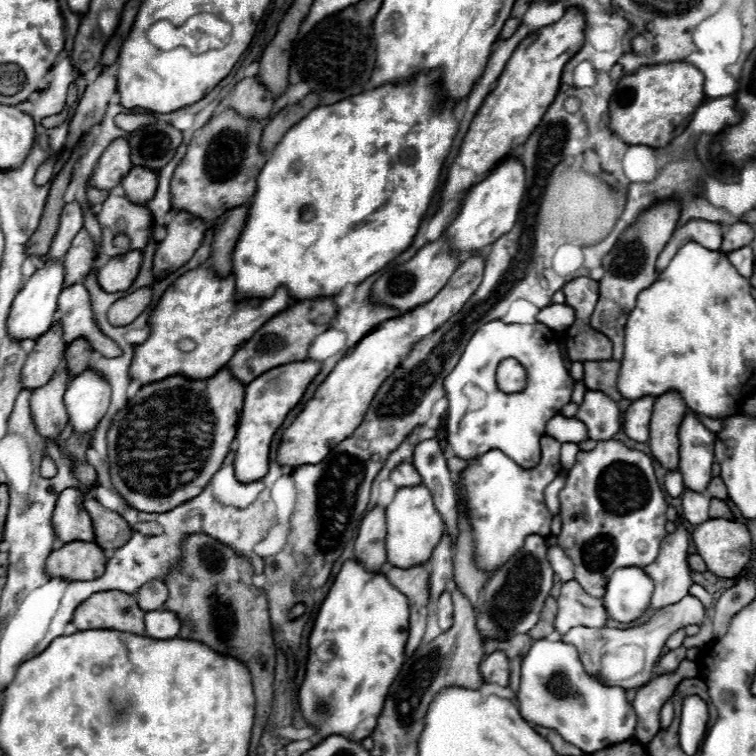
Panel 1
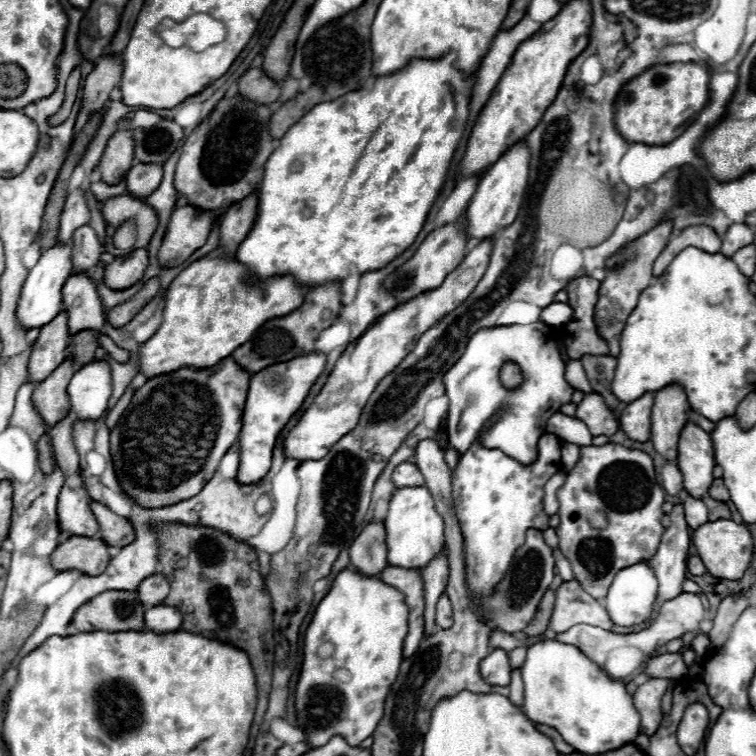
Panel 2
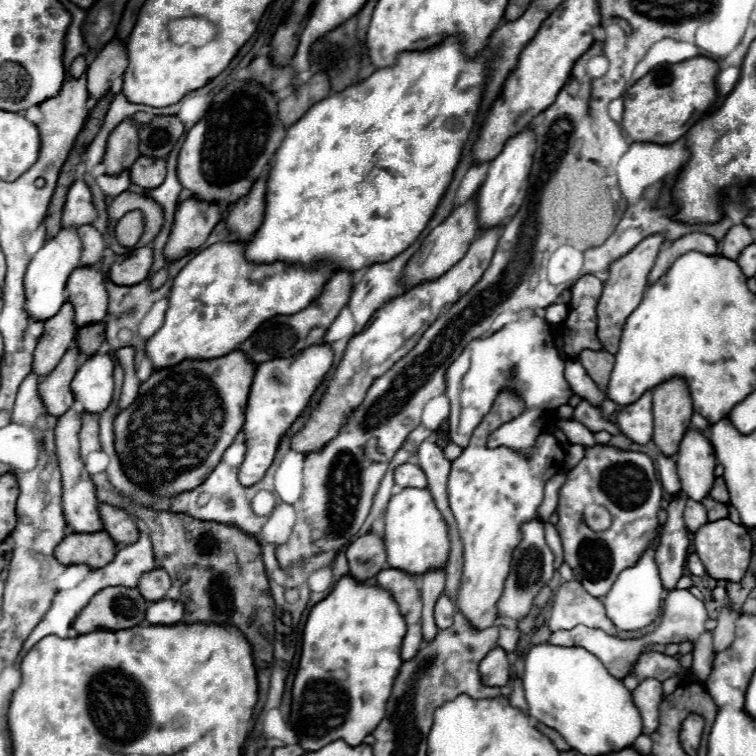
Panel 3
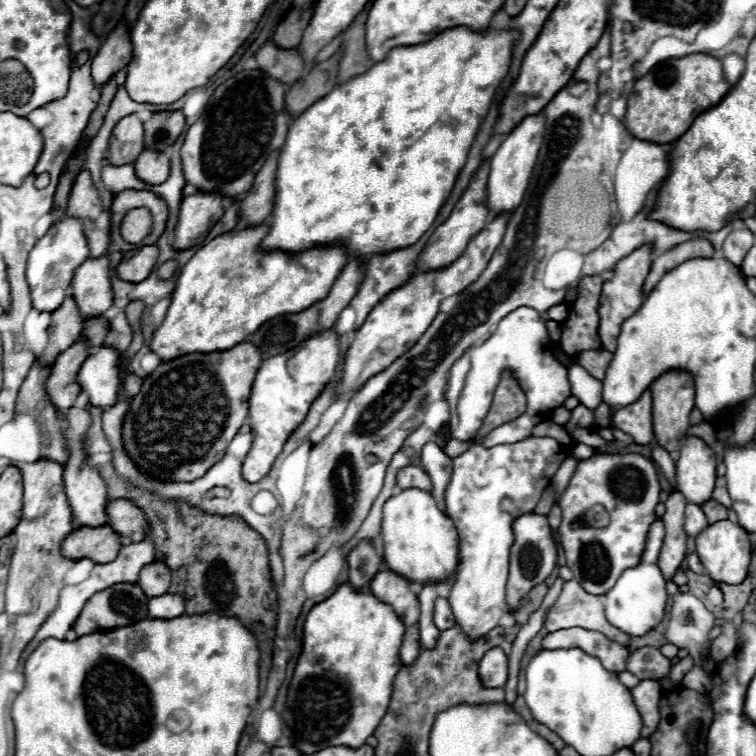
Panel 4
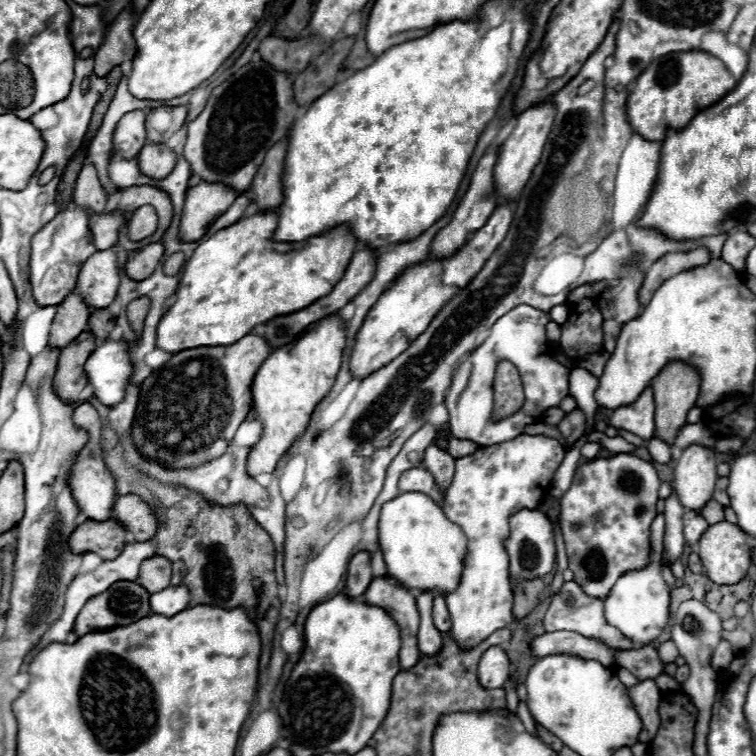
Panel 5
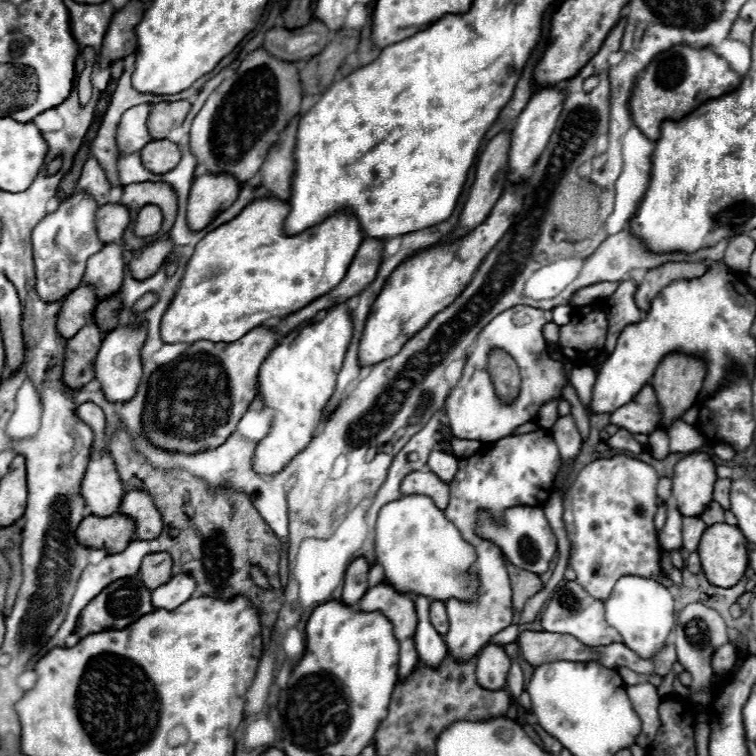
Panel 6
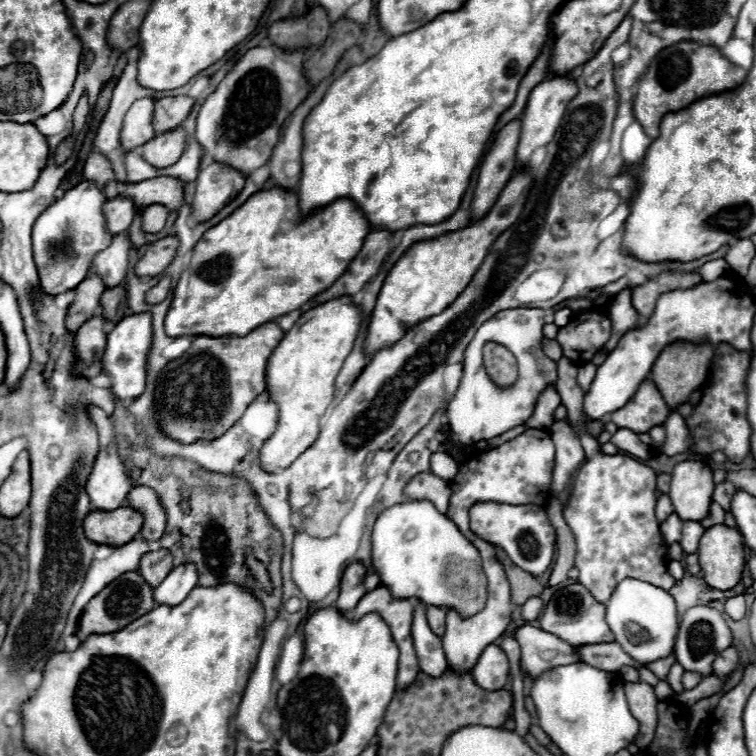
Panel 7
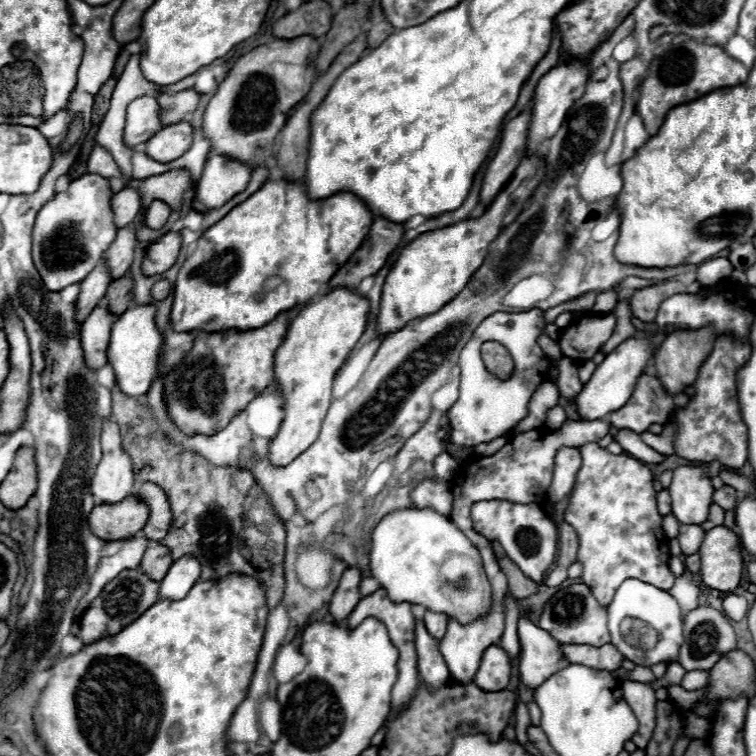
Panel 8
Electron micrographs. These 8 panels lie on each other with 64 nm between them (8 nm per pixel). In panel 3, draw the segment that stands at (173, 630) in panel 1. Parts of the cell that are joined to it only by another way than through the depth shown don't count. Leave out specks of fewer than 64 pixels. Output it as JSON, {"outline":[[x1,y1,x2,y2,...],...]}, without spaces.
{"outline":[[162,598,162,600,152,602,148,606,146,622,152,624,152,626,158,626,158,624,172,626,172,624,178,624,182,620,182,614,184,614,184,606,182,604,172,602,168,598]]}

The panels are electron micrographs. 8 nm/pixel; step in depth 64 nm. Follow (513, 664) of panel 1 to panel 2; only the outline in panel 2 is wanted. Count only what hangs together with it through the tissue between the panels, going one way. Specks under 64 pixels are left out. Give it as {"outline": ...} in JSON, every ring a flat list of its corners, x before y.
{"outline":[[512,668,512,680,508,684,510,688,510,702,520,706,524,702,524,686,522,686,522,676,520,676,520,668]]}

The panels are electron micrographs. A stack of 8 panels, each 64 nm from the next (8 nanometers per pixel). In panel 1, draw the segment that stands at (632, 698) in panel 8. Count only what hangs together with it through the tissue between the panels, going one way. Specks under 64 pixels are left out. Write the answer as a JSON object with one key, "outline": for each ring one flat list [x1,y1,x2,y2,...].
{"outline":[[682,660,678,670,670,674,662,674,652,678,644,688,636,692,636,698,632,702,632,708,638,718,636,726,636,740,640,742,652,742,652,738,660,730,660,710,666,700,672,698,676,686,684,678,698,676,698,666,692,660]]}

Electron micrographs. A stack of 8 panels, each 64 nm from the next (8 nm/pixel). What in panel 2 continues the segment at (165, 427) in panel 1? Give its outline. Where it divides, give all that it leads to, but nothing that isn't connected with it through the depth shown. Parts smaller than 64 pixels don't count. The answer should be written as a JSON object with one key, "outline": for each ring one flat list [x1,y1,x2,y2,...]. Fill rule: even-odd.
{"outline":[[328,284,328,286,314,288,304,298,300,308,296,308,290,314,276,316,276,318,264,322,254,332,254,336,246,344,242,344,232,356,252,376,258,370,262,370,266,366,272,366,276,362,286,362,286,360,292,360,292,358,298,358,298,356,306,356,314,350,314,342,320,336,320,332,332,326,340,308,342,308,342,304,340,304,340,284],[232,356,208,370,180,368,170,374,150,378,134,392,132,402,110,432,110,454,120,488,142,508,164,508,196,496,238,438,248,384,250,374,242,372]]}

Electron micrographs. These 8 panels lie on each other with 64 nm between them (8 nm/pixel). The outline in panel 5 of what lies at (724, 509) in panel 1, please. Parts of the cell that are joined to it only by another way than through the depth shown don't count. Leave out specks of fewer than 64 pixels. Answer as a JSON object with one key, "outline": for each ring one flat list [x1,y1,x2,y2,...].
{"outline":[[710,500,710,502,706,502,706,506,700,510,700,514,706,518,706,522,716,524,716,522,722,522,722,520,724,520,724,506,718,504,716,500]]}

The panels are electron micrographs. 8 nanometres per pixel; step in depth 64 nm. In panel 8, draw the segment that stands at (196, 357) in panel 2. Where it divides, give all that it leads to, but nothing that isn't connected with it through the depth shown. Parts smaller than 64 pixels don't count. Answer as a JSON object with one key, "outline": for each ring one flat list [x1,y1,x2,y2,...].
{"outline":[[268,180,248,200,232,208,222,220,210,226,198,240,198,248,180,268,174,284,174,304,170,324,174,332,220,332,252,330,268,324,280,312,308,302,358,250,372,226,372,214,366,204,350,194,340,192,326,200,308,200,304,182]]}

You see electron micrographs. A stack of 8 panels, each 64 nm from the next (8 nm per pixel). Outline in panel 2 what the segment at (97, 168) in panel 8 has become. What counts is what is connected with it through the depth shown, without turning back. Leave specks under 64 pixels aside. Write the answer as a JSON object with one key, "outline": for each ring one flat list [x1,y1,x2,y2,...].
{"outline":[[78,188,76,192,72,192,66,198,66,204,64,204,64,210,62,210,62,216,60,216,58,242,70,242,74,230,88,224,88,220,90,220,90,210,86,206,82,190]]}

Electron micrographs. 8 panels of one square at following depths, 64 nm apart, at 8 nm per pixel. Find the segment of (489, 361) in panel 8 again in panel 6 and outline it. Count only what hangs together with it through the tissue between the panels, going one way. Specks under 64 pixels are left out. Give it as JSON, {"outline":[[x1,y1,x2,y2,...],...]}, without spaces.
{"outline":[[492,350,488,368,500,400,506,404,512,404,520,394,520,374,518,374,516,362,506,352]]}

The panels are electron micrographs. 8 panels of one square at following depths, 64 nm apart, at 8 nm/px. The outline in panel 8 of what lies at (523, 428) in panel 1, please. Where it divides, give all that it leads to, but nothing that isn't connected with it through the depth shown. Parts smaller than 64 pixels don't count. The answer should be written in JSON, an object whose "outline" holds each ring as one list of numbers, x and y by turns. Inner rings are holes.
{"outline":[[532,308,528,312,496,312,480,322,480,326,474,330,470,342,462,348,458,366,460,366,460,394,458,400,448,410,448,420,454,430,464,432,464,444,476,446,482,442,490,442,504,432,512,430,520,420,528,416,528,404,536,388,550,380,550,360,538,346,538,336,544,332,546,320,544,312,538,308],[482,342,500,342,506,346,514,360,514,374,512,378,498,380,492,376,482,358,480,358,480,346]]}

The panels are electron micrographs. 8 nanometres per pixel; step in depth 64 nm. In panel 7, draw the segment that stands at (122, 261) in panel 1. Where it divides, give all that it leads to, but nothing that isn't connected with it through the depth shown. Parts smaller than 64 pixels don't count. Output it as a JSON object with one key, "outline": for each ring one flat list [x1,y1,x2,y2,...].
{"outline":[[166,236,162,240,148,244,142,258,136,262,134,272,138,276,156,276,164,272,168,264,174,260,176,250,178,250,178,240,174,236]]}

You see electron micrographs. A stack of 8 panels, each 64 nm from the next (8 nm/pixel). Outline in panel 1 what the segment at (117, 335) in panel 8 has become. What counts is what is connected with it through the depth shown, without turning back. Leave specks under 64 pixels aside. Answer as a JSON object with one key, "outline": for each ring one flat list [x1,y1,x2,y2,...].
{"outline":[[82,372,76,376,64,394,64,404,68,410,68,424,76,434,90,434,102,416,106,414,110,400,110,386,96,372]]}

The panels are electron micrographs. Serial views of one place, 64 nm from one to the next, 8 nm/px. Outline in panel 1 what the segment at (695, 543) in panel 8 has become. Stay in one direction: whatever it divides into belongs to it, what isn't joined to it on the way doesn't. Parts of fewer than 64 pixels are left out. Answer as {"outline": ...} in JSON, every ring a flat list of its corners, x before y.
{"outline":[[688,488,684,490,684,494,682,494,682,510,684,512,682,514,690,524,698,526,698,524,706,522,708,520,708,506,710,506,710,496,706,496,702,492,688,490]]}

